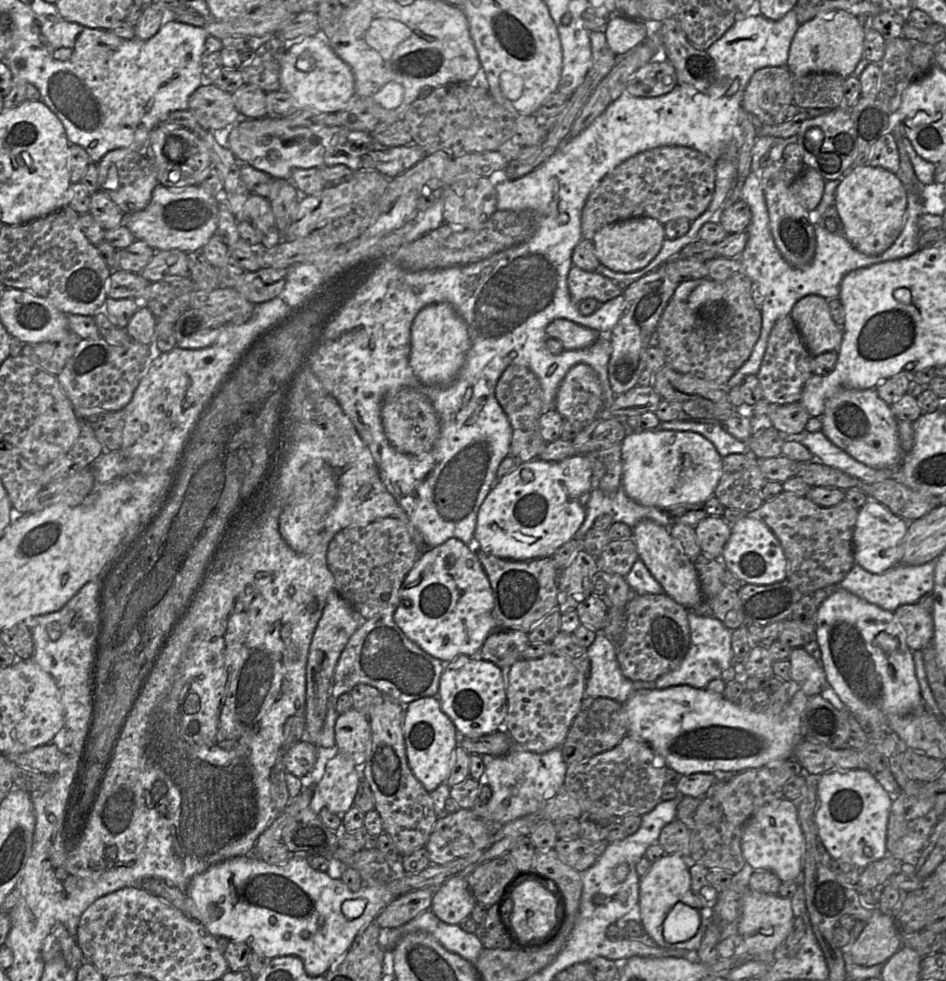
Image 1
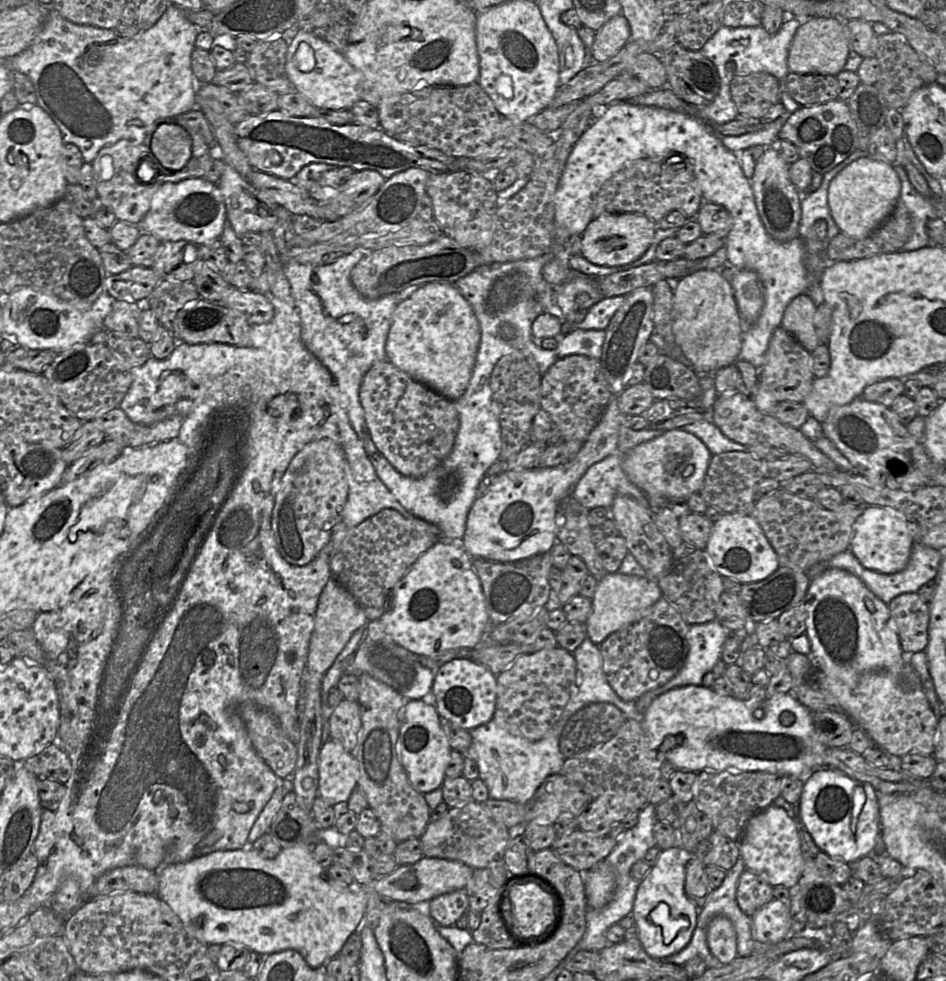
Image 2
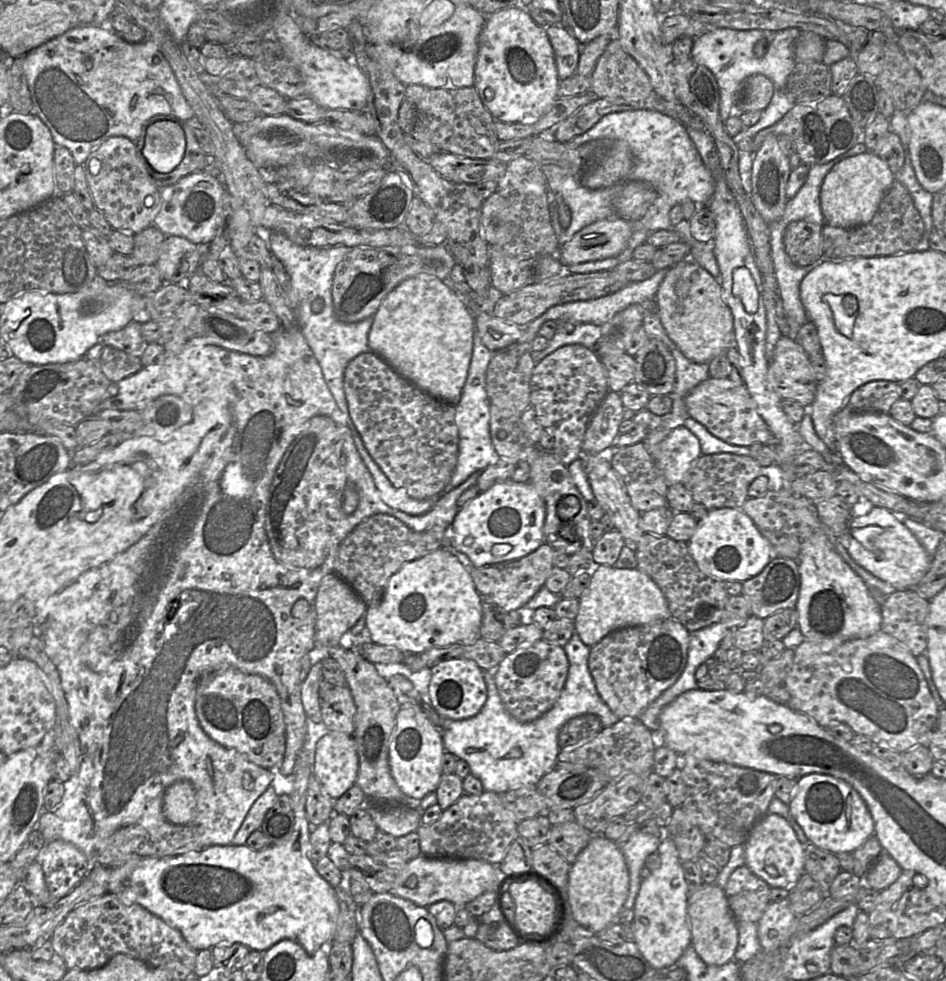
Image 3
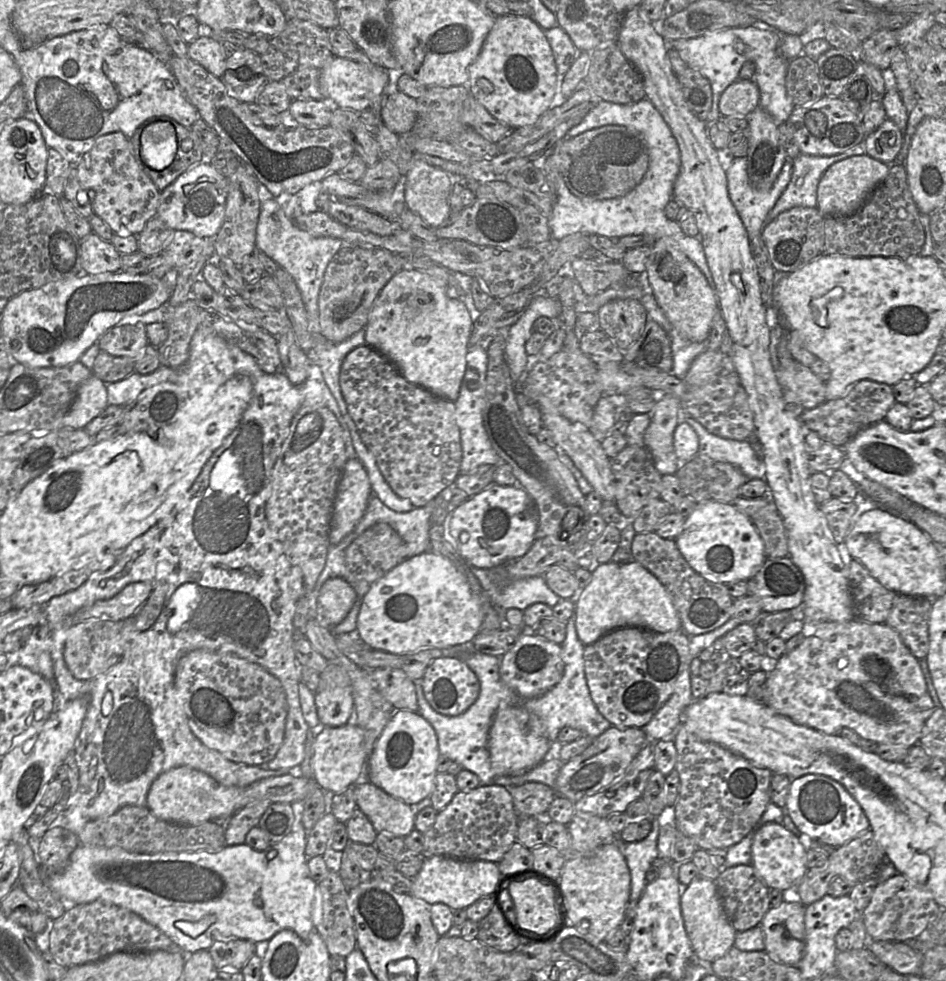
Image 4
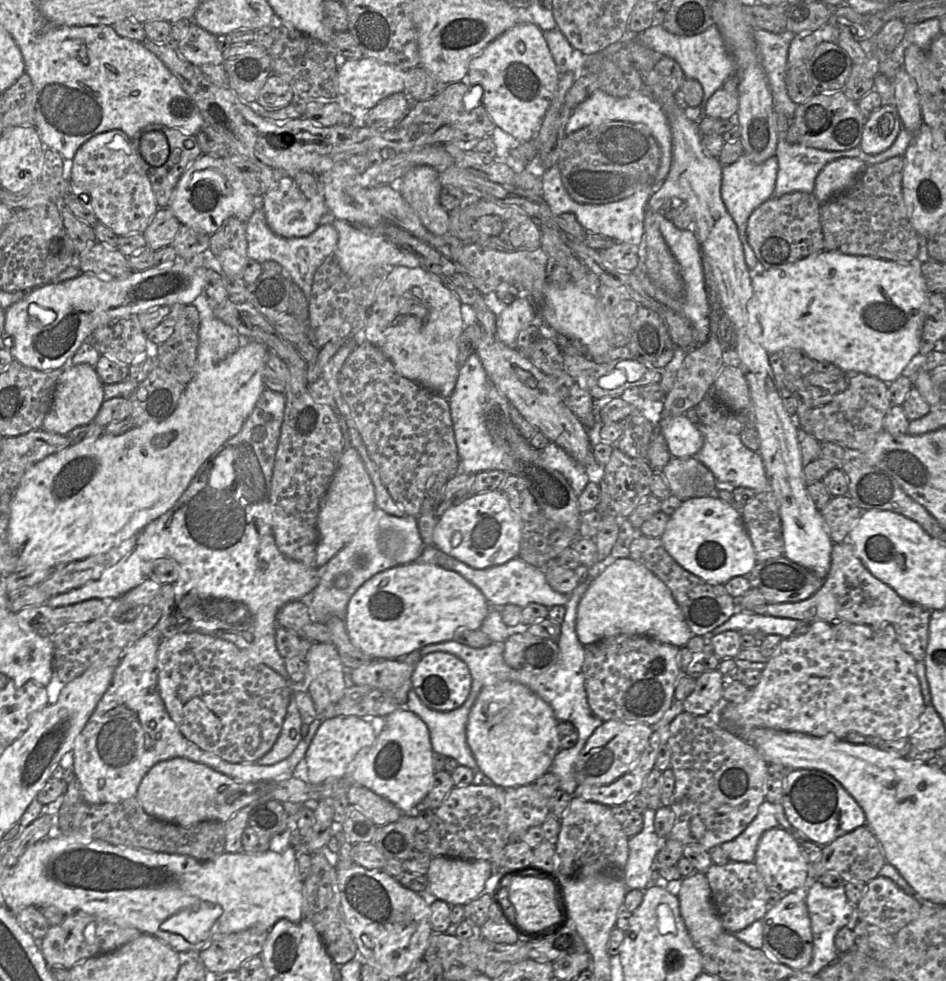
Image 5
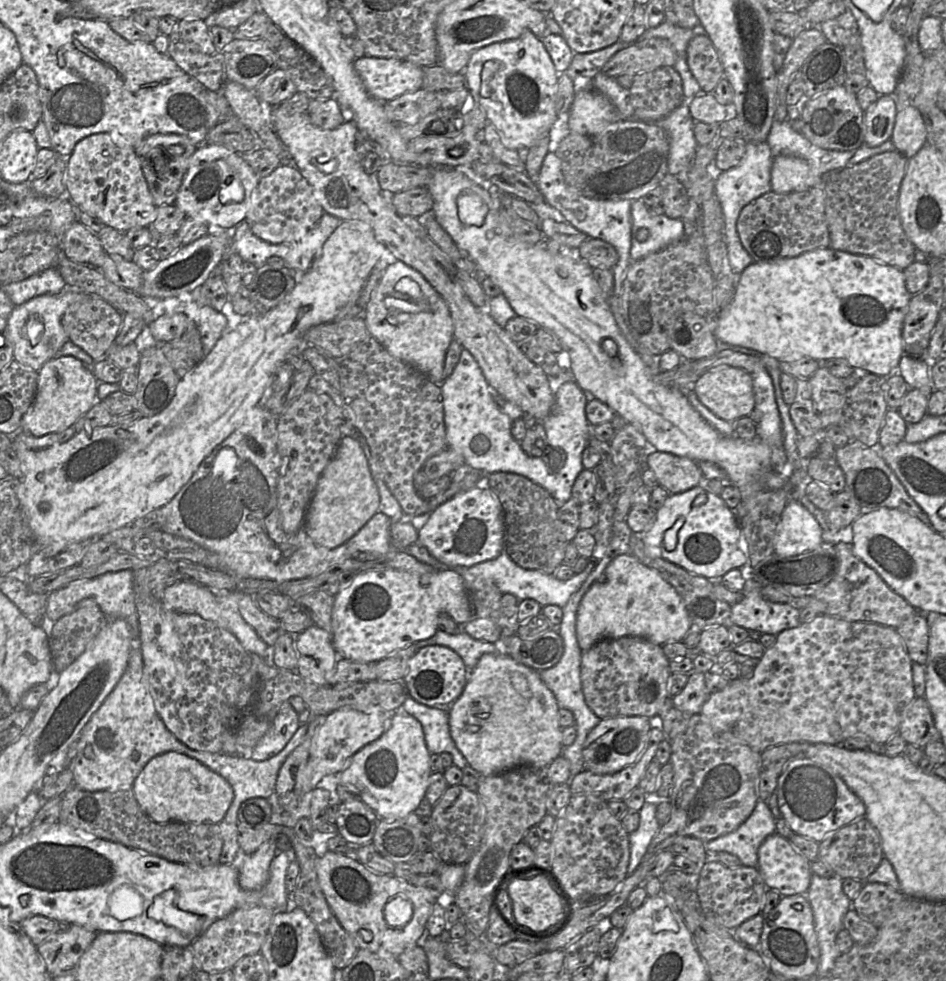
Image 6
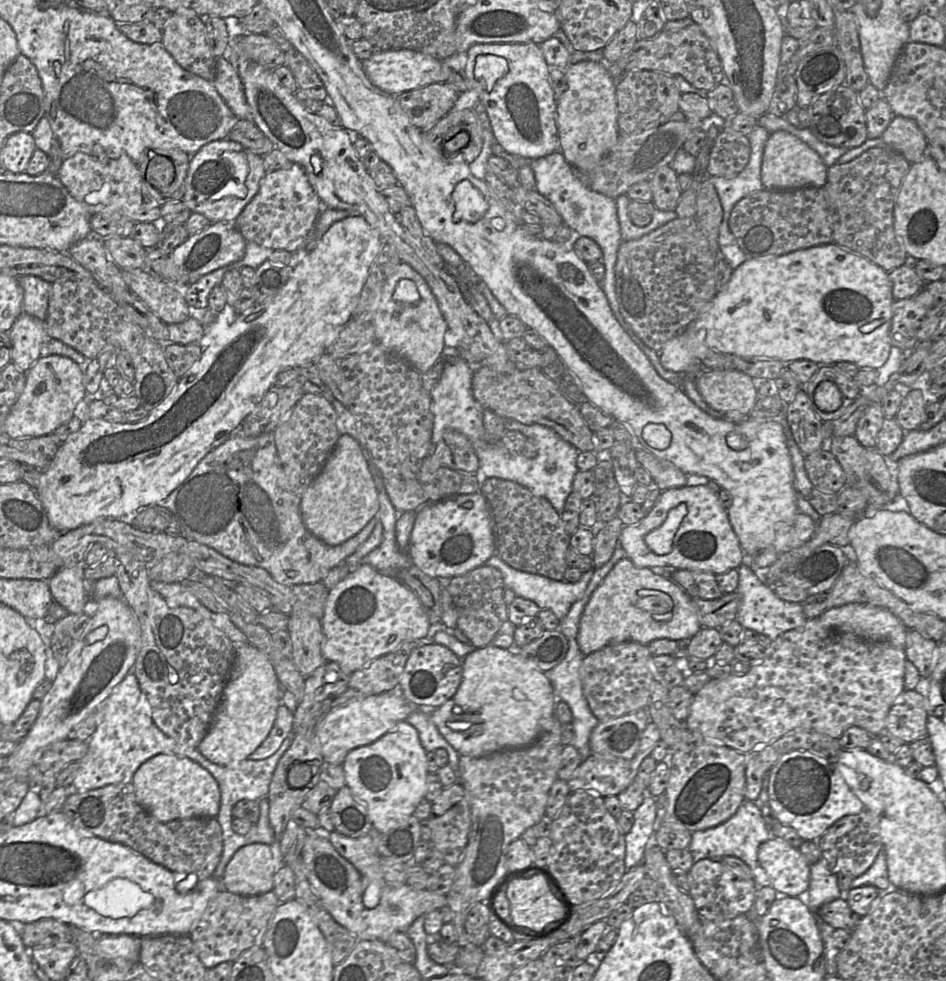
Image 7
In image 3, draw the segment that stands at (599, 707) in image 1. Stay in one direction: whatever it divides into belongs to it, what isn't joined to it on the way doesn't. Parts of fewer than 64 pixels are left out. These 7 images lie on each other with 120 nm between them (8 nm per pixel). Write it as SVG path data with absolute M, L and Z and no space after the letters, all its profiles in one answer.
M584 714L569 720L559 731L560 749L578 746L603 730L602 723L594 714Z

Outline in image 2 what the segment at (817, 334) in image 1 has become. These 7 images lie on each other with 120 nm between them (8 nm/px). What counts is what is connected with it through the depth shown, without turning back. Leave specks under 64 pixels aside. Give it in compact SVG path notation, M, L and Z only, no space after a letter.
M807 294L798 295L787 306L781 324L810 353L821 344L814 325L816 311Z

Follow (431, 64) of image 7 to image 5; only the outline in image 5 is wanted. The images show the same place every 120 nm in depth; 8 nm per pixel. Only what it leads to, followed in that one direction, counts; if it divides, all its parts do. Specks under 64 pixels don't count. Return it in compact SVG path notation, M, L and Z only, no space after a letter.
M369 57L341 60L338 92L355 106L370 110L390 95L405 92L405 73Z

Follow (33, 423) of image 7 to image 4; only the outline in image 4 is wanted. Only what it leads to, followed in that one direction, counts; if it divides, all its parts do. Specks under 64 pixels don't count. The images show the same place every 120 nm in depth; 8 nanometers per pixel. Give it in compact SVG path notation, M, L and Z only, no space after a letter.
M92 374L78 388L62 427L83 429L108 406L106 384Z

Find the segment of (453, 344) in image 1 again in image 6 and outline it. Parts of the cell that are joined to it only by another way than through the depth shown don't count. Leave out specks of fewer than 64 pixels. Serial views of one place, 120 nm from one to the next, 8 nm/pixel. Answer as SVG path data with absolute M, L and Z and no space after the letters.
M400 260L390 263L371 295L364 312L364 320L370 336L391 356L418 370L435 384L440 385L445 380L445 357L454 339L453 321L445 300L417 270Z

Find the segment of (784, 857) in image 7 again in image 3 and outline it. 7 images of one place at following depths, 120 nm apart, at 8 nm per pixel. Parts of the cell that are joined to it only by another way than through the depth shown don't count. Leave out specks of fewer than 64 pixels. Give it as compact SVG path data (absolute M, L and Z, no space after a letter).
M767 813L749 832L745 845L746 865L770 888L789 889L805 873L805 846L789 822L780 815Z

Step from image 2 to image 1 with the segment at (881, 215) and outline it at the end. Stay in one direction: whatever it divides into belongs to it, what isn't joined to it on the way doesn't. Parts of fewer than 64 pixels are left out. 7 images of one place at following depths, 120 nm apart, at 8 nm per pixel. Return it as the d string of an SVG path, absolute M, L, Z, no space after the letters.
M871 165L856 167L837 187L835 207L845 228L845 237L860 252L876 256L899 236L907 207L907 192L897 174Z

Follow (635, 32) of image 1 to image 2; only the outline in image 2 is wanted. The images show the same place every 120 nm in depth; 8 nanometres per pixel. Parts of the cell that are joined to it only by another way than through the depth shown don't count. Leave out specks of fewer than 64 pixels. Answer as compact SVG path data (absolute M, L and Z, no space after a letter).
M619 14L596 31L592 47L595 63L601 63L615 56L631 39L627 19Z

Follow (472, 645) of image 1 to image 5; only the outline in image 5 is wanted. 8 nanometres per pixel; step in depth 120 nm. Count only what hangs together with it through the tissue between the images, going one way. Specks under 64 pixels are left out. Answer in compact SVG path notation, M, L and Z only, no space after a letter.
M415 561L381 571L352 595L344 618L351 643L372 659L397 659L429 644L453 640L457 628L478 630L489 612L483 593L459 573Z

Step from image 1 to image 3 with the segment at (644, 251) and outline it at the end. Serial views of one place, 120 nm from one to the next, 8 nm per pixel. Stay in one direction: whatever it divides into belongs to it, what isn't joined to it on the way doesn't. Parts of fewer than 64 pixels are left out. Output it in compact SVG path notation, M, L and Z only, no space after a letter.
M621 217L596 221L581 229L570 240L559 246L557 257L563 266L615 257L627 247L633 230L634 225Z

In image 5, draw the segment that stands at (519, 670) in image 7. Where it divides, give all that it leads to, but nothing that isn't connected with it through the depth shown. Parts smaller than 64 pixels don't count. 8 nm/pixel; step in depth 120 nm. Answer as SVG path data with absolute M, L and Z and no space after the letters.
M500 681L481 689L469 714L467 742L480 771L492 780L493 785L512 788L533 784L550 770L560 750L558 722L552 707L528 687L518 682Z

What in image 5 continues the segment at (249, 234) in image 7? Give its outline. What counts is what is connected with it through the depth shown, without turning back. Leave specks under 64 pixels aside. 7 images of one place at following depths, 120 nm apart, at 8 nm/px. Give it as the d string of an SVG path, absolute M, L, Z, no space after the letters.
M291 177L281 178L277 185L259 199L266 222L278 236L285 238L306 237L314 232L321 224L329 220L329 210L326 215L318 215L310 200L303 194L295 180Z

